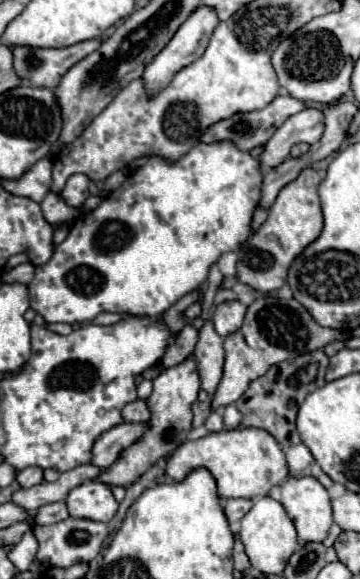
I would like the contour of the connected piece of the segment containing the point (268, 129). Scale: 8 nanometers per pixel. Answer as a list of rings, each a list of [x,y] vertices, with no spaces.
[[[274,98],[272,104],[268,104],[262,110],[246,112],[246,114],[234,114],[222,122],[216,122],[202,134],[202,142],[218,142],[218,140],[232,140],[240,150],[252,150],[258,144],[264,144],[272,138],[272,134],[286,122],[286,118],[294,116],[296,112],[304,110],[306,106],[292,98]]]

